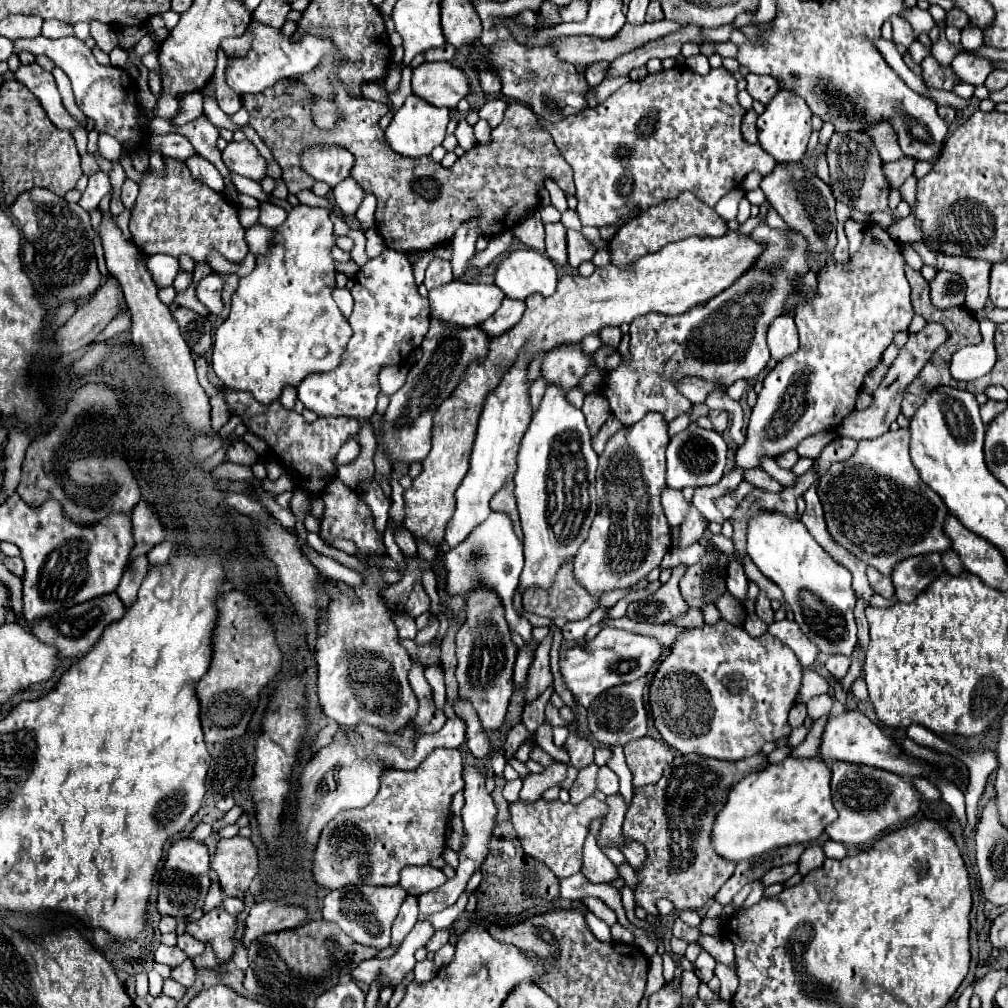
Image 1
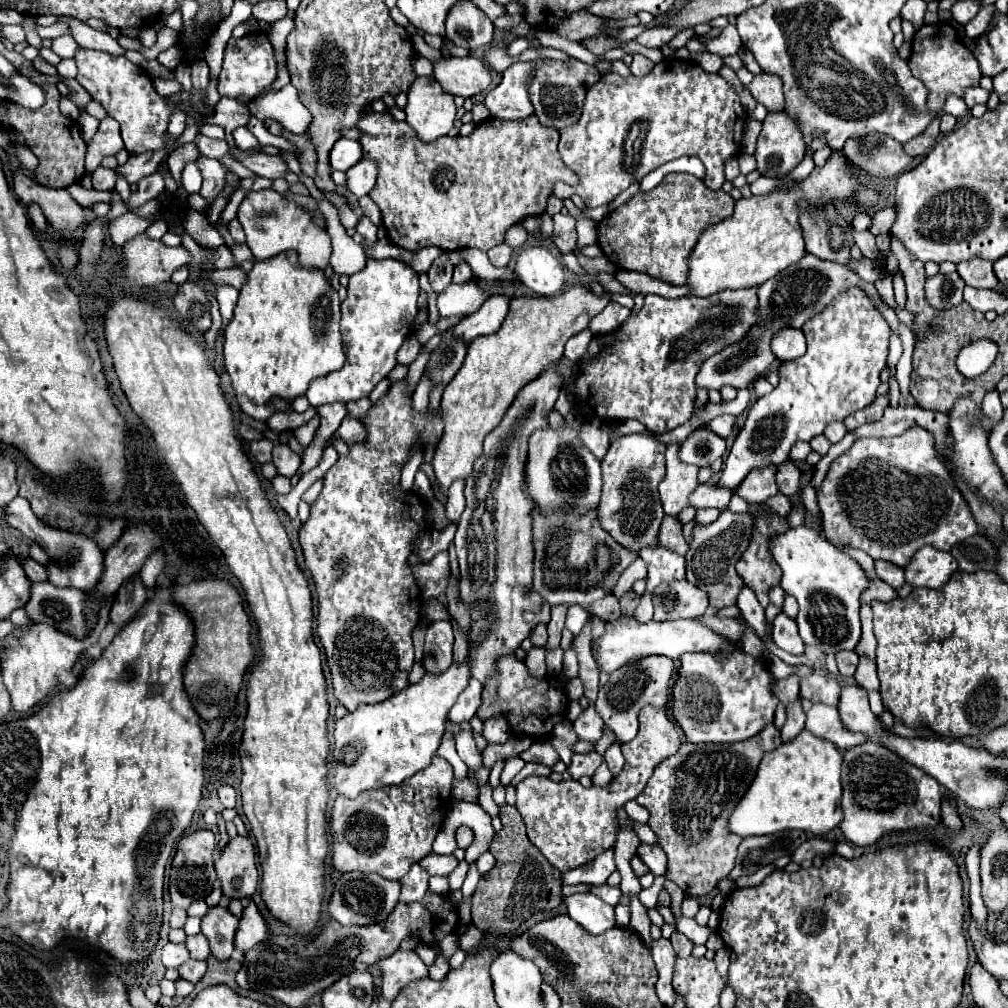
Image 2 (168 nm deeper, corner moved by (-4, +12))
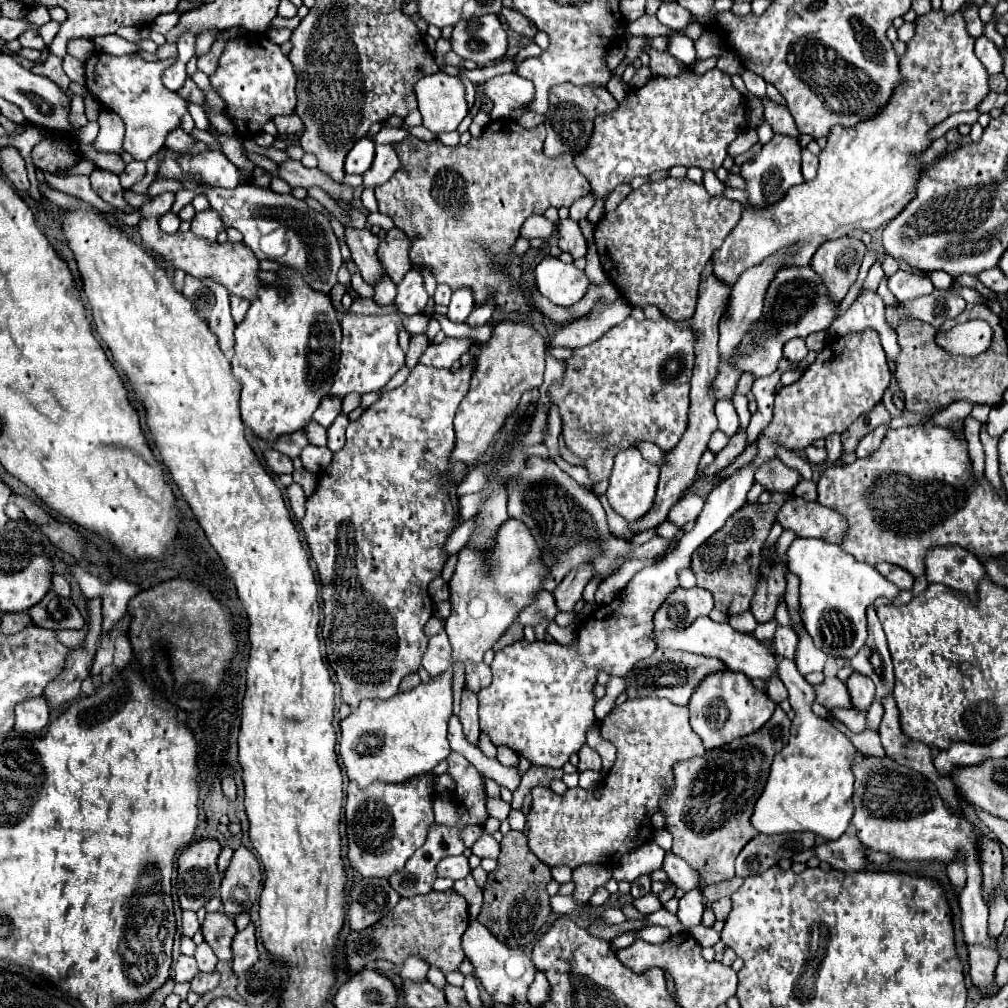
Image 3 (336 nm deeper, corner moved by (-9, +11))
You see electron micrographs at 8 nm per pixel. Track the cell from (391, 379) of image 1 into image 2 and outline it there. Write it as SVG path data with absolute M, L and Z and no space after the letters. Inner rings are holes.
M410 334L410 336L404 340L404 344L400 346L400 350L398 350L398 362L408 366L408 364L414 362L414 358L418 356L418 352L420 352L420 344L418 344L416 336Z

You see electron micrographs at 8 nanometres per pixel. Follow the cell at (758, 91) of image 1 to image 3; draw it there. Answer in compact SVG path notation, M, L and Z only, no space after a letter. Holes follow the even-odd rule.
M763 97L761 101L763 101L763 107L765 107L765 119L773 127L775 133L785 133L785 135L791 135L791 137L799 137L795 121L793 121L793 117L791 117L791 113L787 111L785 105L779 105L779 103L771 101L769 97Z

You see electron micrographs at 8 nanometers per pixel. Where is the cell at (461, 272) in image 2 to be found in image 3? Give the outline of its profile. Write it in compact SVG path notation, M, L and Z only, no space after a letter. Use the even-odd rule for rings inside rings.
M459 287L453 291L447 317L451 321L465 321L469 317L469 313L473 311L473 307L475 307L475 299L473 299L471 287Z

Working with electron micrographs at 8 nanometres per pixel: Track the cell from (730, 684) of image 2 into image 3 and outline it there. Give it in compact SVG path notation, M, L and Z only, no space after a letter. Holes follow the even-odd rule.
M723 669L707 675L697 685L687 707L689 707L693 731L701 737L705 749L711 749L761 729L773 715L777 703L765 691L755 689L747 675L735 673L731 669Z

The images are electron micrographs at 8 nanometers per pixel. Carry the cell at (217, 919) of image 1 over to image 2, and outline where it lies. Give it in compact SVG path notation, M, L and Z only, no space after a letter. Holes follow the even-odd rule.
M214 906L202 918L202 934L210 942L210 952L216 960L228 960L234 950L234 934L238 918L226 906Z

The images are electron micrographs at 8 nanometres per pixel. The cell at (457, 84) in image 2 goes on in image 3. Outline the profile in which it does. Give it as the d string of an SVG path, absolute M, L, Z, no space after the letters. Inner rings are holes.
M515 71L505 75L495 75L481 83L483 95L493 101L491 120L496 121L509 117L515 107L527 105L533 99L535 87L531 81L519 77Z

